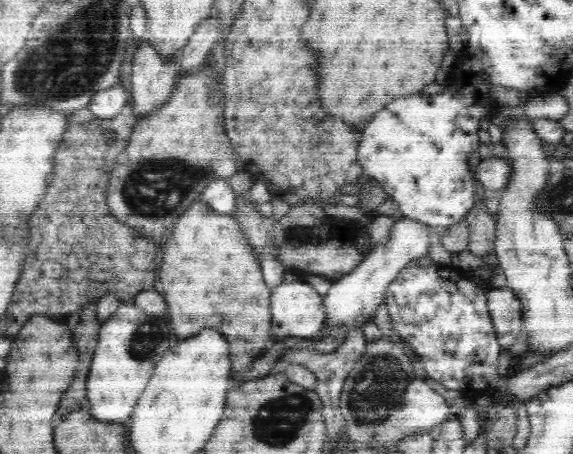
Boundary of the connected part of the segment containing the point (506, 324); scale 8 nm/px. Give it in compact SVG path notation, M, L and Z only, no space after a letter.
M508 288L493 289L486 291L488 310L497 331L497 338L502 349L510 348L521 336L522 309L520 301Z

